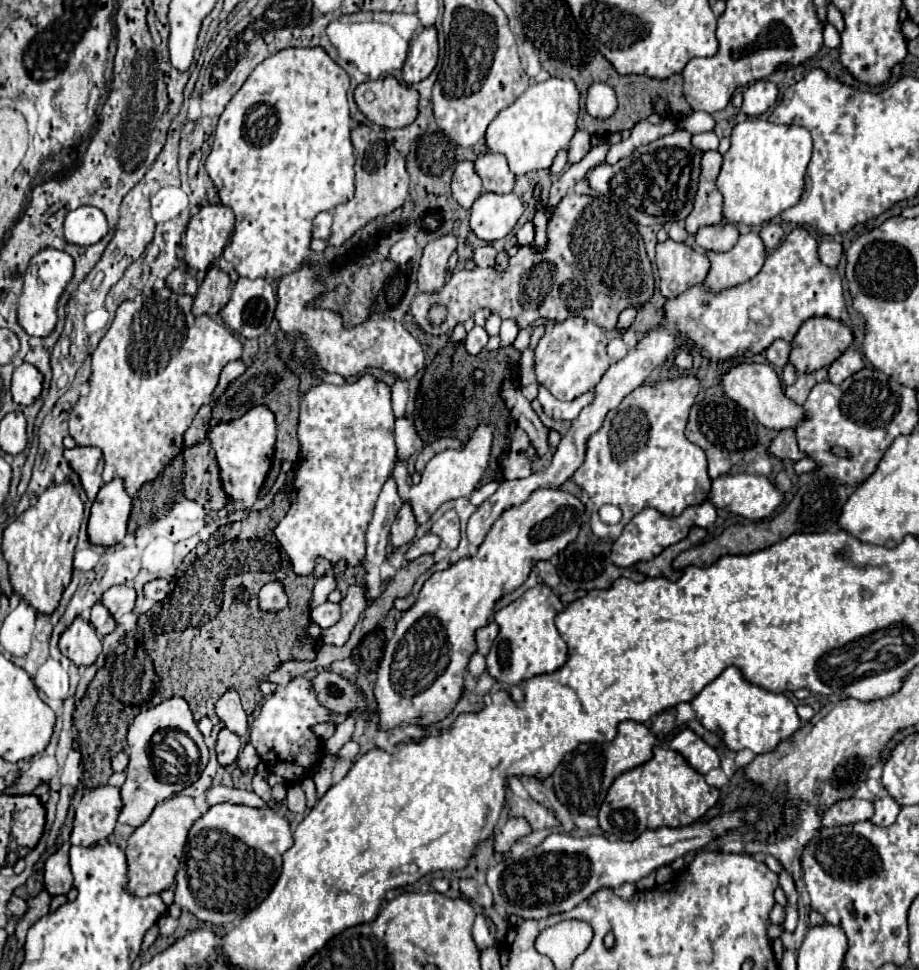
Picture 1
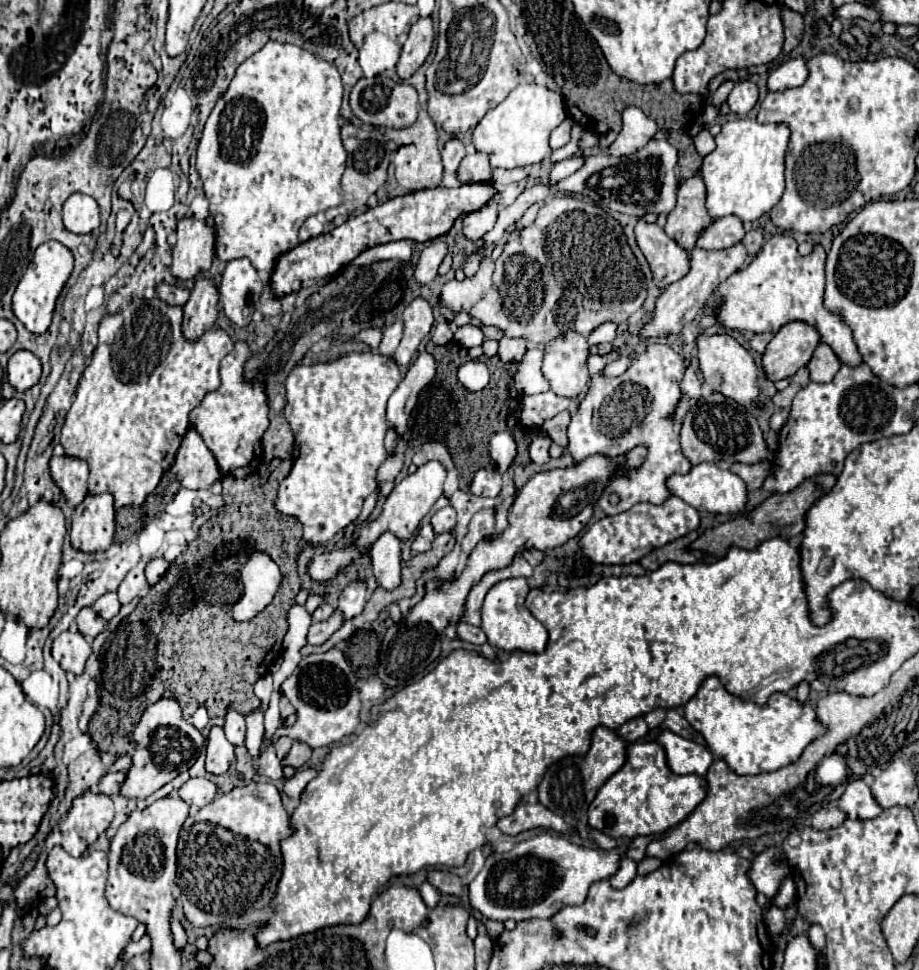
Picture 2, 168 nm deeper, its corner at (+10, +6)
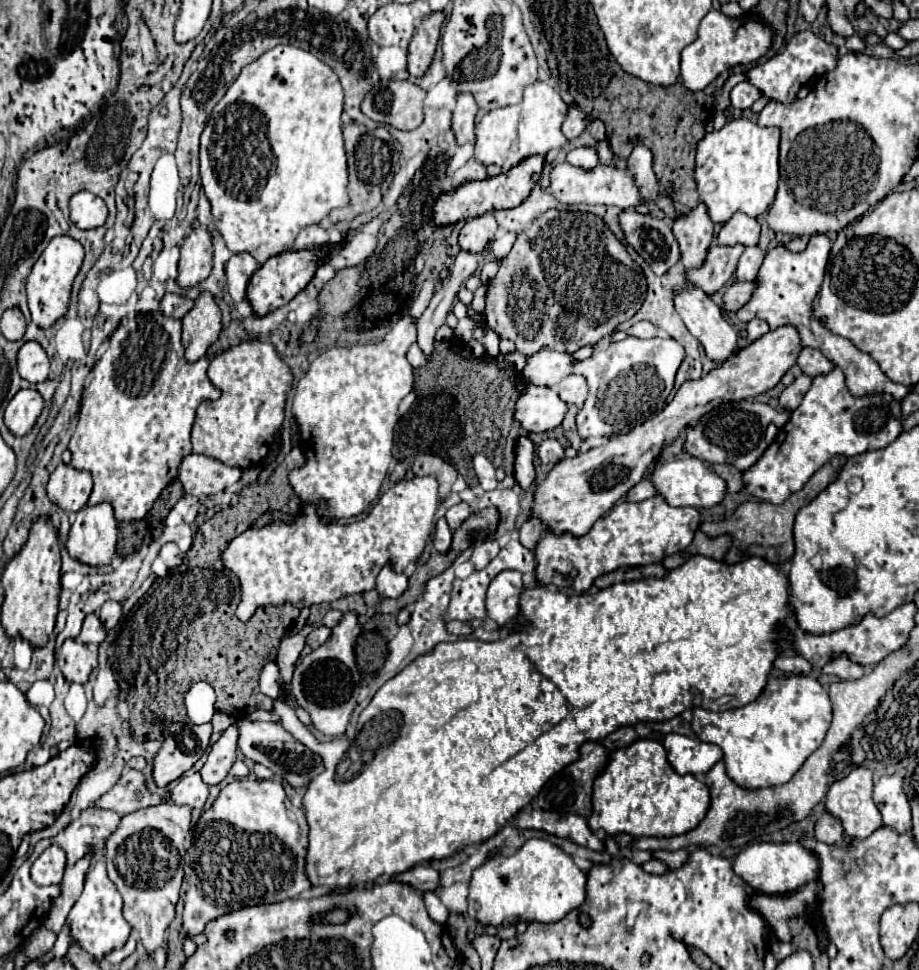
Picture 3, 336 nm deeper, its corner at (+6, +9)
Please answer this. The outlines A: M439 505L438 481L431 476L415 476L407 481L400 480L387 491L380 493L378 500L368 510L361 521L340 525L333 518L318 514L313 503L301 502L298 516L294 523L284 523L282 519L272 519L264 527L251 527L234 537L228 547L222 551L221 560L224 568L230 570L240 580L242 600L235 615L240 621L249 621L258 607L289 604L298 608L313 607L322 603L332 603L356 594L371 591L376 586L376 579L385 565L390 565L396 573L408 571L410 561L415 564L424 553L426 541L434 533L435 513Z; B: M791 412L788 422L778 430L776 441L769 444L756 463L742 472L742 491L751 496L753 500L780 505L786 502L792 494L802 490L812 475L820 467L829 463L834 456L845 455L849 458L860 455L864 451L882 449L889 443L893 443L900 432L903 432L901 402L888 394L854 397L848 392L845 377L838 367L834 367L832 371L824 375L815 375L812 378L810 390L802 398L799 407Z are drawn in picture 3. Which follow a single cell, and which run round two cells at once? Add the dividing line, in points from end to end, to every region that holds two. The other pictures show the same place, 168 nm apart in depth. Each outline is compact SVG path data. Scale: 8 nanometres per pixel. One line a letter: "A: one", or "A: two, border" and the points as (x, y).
A: one
B: one

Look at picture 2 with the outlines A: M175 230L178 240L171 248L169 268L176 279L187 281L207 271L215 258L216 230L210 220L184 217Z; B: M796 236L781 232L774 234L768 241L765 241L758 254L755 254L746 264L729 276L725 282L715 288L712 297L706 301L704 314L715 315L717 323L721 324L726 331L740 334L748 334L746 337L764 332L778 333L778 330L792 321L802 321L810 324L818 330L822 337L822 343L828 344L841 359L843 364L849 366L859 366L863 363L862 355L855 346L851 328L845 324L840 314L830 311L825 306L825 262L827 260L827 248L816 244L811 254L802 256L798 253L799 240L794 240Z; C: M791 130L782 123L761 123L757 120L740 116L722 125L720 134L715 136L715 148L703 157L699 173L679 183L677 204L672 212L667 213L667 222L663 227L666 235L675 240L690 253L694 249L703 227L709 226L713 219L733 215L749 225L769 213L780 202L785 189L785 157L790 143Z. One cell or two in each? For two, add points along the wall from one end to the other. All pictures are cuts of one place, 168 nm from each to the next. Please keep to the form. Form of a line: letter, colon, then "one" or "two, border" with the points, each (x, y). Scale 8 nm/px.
A: one
B: one
C: two, border (699, 173), (706, 191), (705, 207), (712, 219)

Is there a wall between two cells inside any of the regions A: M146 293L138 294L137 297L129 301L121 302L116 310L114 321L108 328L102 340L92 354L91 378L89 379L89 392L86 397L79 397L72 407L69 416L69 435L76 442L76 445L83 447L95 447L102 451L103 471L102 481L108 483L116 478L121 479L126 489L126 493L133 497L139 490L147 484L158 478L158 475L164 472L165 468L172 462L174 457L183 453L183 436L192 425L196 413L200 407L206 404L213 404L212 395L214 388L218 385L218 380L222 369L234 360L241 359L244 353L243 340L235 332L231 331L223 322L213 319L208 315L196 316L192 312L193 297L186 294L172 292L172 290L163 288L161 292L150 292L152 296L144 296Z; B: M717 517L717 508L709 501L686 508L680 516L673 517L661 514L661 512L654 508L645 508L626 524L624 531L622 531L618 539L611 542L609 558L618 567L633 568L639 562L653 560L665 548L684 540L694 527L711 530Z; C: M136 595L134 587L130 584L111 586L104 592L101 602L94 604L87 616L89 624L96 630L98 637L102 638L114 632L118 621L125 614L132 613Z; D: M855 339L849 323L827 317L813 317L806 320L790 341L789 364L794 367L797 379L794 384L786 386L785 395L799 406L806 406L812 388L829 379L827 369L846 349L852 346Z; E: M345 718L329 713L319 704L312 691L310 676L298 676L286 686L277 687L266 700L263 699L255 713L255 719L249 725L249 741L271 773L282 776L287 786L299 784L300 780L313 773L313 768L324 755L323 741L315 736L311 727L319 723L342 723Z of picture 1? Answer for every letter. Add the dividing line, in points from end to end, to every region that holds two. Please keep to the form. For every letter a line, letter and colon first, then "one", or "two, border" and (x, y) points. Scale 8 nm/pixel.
A: one
B: one
C: two, border (100, 603), (108, 612), (117, 622)
D: two, border (827, 368), (821, 367), (814, 371), (797, 375)
E: one

